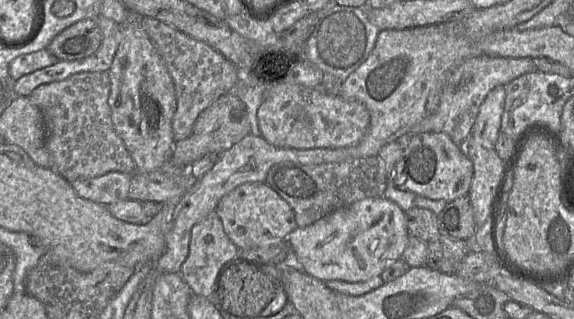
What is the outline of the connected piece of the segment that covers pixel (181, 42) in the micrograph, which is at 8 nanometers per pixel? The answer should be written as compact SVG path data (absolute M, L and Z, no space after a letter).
M143 16L141 26L162 57L174 83L177 106L172 119L172 130L175 143L192 133L193 126L203 110L235 87L238 82L238 69L206 43L157 19Z

